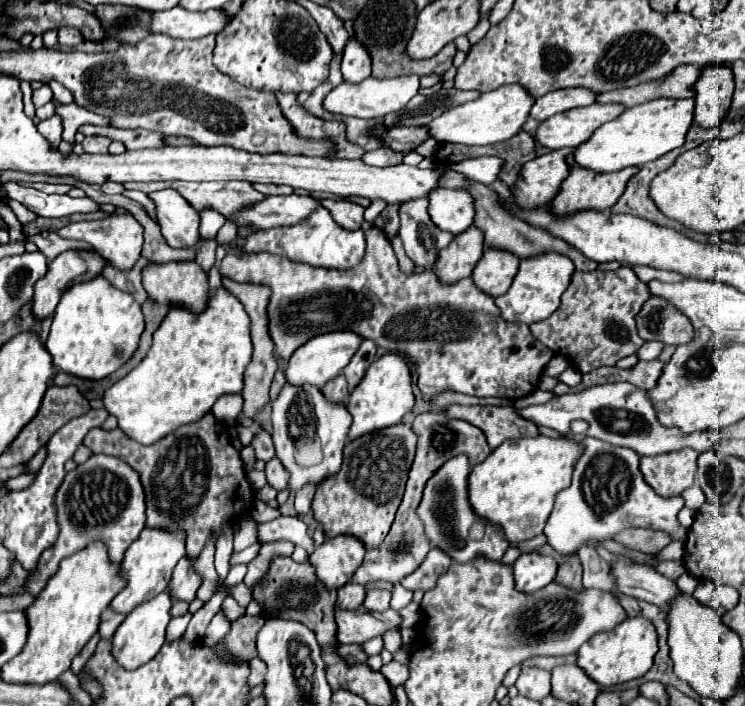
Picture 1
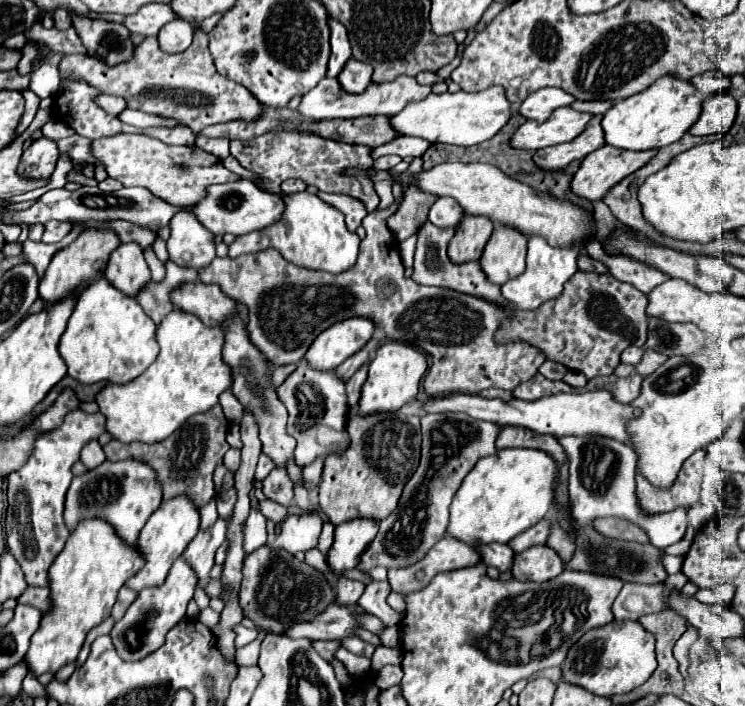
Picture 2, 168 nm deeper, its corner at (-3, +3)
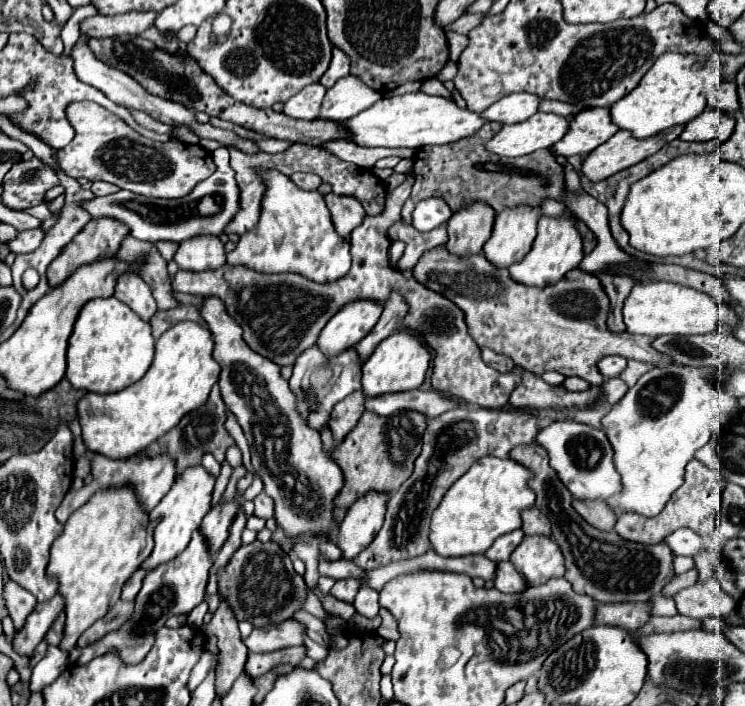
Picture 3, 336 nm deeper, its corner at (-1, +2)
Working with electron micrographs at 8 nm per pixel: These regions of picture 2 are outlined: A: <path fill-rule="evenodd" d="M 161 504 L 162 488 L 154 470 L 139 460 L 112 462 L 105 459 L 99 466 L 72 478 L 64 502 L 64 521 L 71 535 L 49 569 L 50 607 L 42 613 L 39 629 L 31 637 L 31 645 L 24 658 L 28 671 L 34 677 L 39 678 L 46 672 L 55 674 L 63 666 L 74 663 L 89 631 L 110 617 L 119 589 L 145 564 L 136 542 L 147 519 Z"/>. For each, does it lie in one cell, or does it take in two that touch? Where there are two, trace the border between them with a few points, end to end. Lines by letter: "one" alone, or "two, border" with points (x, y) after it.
A: two, border (72, 532), (81, 521), (98, 517), (104, 519), (122, 541), (129, 545), (135, 545)

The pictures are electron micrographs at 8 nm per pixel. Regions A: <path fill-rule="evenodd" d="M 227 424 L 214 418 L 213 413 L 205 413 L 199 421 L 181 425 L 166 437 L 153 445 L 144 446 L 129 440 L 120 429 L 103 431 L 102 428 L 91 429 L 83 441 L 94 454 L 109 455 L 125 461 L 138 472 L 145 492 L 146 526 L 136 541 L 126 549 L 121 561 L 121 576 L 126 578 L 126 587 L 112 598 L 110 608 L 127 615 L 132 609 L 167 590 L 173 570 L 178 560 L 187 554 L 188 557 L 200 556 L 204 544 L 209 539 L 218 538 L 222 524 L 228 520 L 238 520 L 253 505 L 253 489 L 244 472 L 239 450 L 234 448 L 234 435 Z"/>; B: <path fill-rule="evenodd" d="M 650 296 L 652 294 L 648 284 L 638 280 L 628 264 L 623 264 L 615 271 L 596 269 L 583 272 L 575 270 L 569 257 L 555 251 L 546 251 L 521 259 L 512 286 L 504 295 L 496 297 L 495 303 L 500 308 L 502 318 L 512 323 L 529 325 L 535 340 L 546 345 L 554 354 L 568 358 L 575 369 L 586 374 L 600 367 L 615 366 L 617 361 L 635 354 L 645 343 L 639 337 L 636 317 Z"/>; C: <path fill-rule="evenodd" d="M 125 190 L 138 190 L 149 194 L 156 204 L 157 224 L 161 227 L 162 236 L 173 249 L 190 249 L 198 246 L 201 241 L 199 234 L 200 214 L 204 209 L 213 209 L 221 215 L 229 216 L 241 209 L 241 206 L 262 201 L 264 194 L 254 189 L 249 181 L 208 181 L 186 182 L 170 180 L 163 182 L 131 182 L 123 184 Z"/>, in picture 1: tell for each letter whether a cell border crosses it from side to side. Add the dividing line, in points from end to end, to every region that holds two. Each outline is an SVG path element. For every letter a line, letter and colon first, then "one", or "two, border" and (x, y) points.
A: two, border (146, 526), (181, 531), (185, 535), (184, 548), (186, 553)
B: two, border (575, 270), (571, 274), (569, 285), (560, 296), (557, 307), (542, 320), (529, 325)
C: two, border (148, 193), (163, 188), (174, 188), (198, 212)

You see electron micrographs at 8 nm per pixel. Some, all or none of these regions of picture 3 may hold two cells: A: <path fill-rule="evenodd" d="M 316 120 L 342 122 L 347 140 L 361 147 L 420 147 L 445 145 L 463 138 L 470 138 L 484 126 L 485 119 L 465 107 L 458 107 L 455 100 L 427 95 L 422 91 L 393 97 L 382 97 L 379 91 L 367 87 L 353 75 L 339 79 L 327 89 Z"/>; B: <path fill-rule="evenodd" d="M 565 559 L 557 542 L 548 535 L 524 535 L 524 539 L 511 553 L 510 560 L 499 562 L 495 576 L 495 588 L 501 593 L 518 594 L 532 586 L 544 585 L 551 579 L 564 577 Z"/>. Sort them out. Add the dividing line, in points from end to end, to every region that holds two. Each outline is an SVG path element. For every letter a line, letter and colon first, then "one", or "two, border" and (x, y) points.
A: two, border (382, 98), (378, 98), (368, 107), (342, 122)
B: two, border (510, 560), (512, 566), (528, 586)

